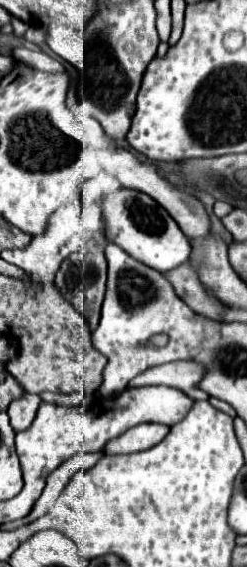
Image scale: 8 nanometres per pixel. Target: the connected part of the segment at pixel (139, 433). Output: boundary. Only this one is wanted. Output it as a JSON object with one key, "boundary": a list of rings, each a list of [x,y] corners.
{"boundary":[[[138,425],[130,431],[122,433],[118,439],[112,439],[106,443],[104,453],[106,455],[122,455],[122,453],[136,453],[142,449],[150,449],[158,445],[168,435],[166,425]]]}

